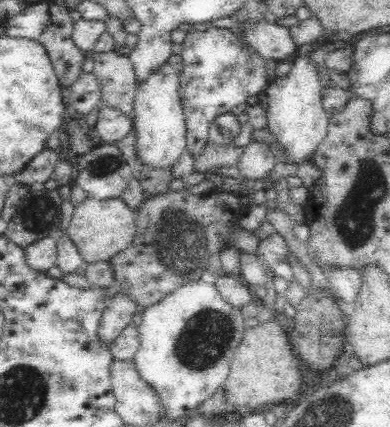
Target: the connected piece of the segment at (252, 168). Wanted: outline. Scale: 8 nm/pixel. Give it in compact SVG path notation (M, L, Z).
M251 141L242 147L241 156L235 166L245 178L259 180L268 176L275 164L275 156L267 145Z

